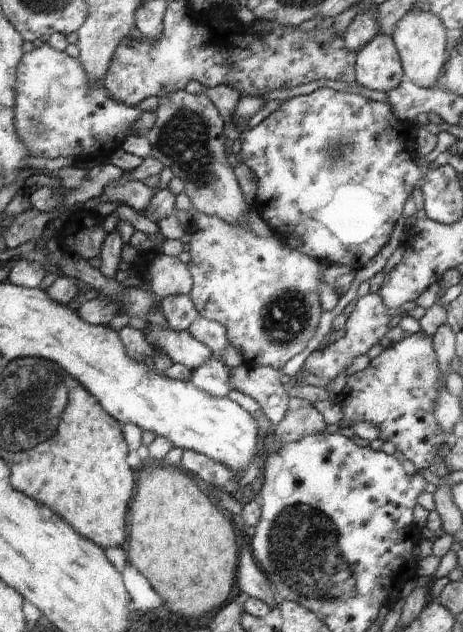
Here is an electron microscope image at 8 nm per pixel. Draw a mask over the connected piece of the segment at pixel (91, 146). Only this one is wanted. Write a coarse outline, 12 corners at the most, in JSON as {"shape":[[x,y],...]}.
{"shape":[[45,43],[18,69],[37,158],[103,161],[144,111]]}

